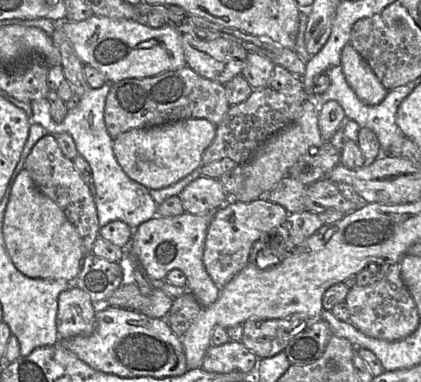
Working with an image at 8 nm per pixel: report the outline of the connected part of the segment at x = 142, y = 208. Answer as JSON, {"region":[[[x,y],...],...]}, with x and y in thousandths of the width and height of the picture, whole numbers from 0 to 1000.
{"region":[[[249,217],[228,233],[214,228],[190,257],[188,272],[176,285],[162,288],[147,319],[133,319],[124,309],[112,257],[83,262],[74,270],[74,322],[95,325],[116,351],[159,346],[176,364],[185,403],[209,421],[219,442],[226,537],[238,594],[264,579],[283,576],[318,602],[373,563],[375,534],[356,510],[349,490],[302,461],[271,406],[268,364],[254,343],[247,314],[249,267],[264,223],[266,217]]]}

